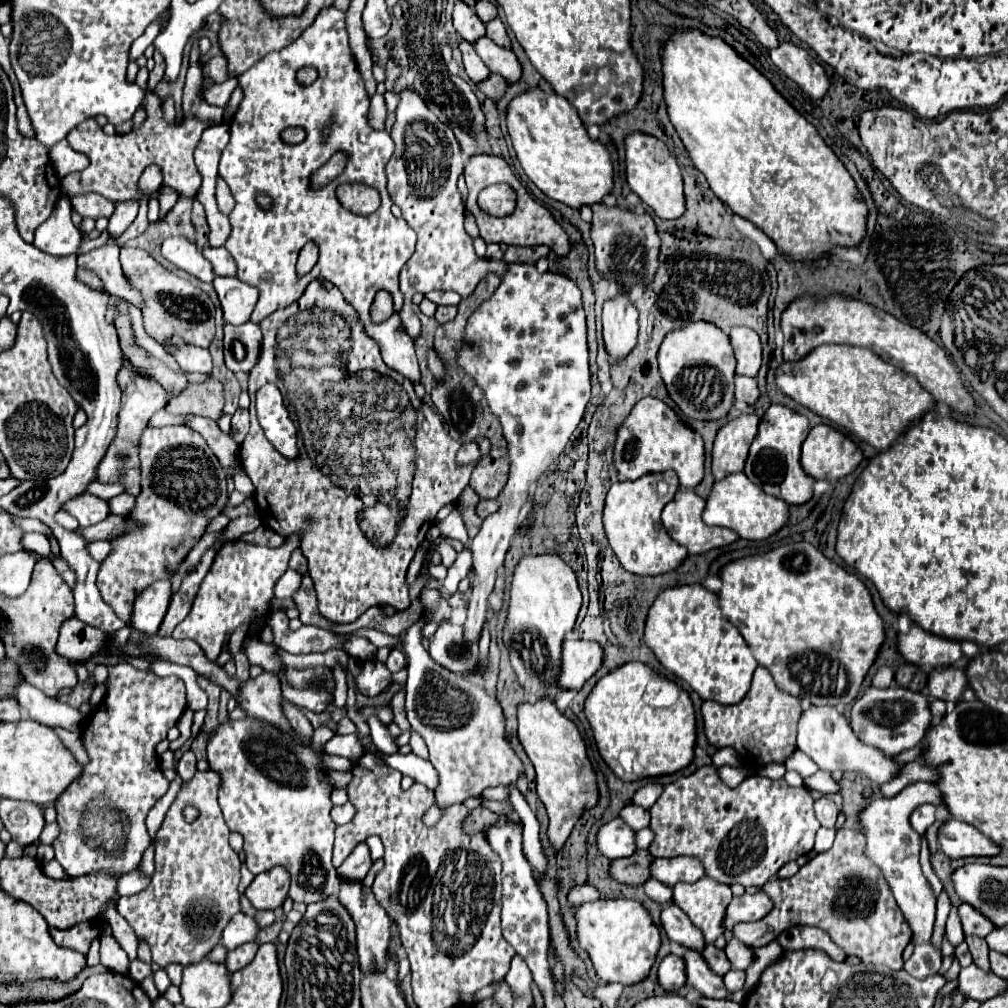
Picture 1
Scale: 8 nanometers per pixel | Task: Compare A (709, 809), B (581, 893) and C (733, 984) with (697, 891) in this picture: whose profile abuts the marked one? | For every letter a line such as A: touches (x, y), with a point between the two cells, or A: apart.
A: touches (716, 880)
B: apart
C: apart

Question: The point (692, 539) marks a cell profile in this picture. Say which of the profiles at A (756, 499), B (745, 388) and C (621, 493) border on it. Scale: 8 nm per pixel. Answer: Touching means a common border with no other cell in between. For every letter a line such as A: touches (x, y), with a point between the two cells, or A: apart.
A: touches (716, 525)
B: apart
C: touches (666, 529)

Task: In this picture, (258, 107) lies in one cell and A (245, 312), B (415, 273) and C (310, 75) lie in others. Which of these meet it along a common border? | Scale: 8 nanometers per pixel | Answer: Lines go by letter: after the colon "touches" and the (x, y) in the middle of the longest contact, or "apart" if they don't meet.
A: touches (257, 293)
B: touches (399, 276)
C: touches (304, 67)

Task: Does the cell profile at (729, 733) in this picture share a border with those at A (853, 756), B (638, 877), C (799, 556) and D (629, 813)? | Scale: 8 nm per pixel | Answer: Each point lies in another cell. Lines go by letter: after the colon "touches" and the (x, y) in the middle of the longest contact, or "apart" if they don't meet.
A: touches (796, 729)
B: apart
C: touches (778, 687)
D: apart

